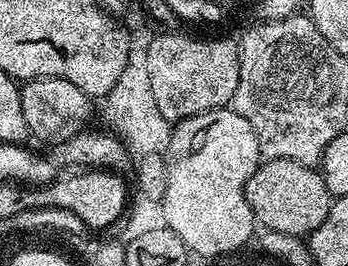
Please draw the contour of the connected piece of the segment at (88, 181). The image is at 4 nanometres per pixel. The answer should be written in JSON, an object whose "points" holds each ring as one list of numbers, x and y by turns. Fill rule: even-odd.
{"points":[[86,169,84,172,69,172,58,177,52,184,42,185,40,188,25,188,21,194,21,210,36,210,40,207,57,207,71,212,81,221,82,227,90,226,93,230,105,230,122,221,127,210,126,179,112,170],[81,173,81,174,79,174],[101,188,113,188,113,200,101,200],[122,213,122,216,121,216]]}

